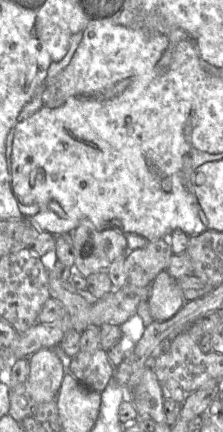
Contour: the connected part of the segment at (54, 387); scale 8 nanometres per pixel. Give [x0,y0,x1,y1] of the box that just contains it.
[25,349,65,402]

